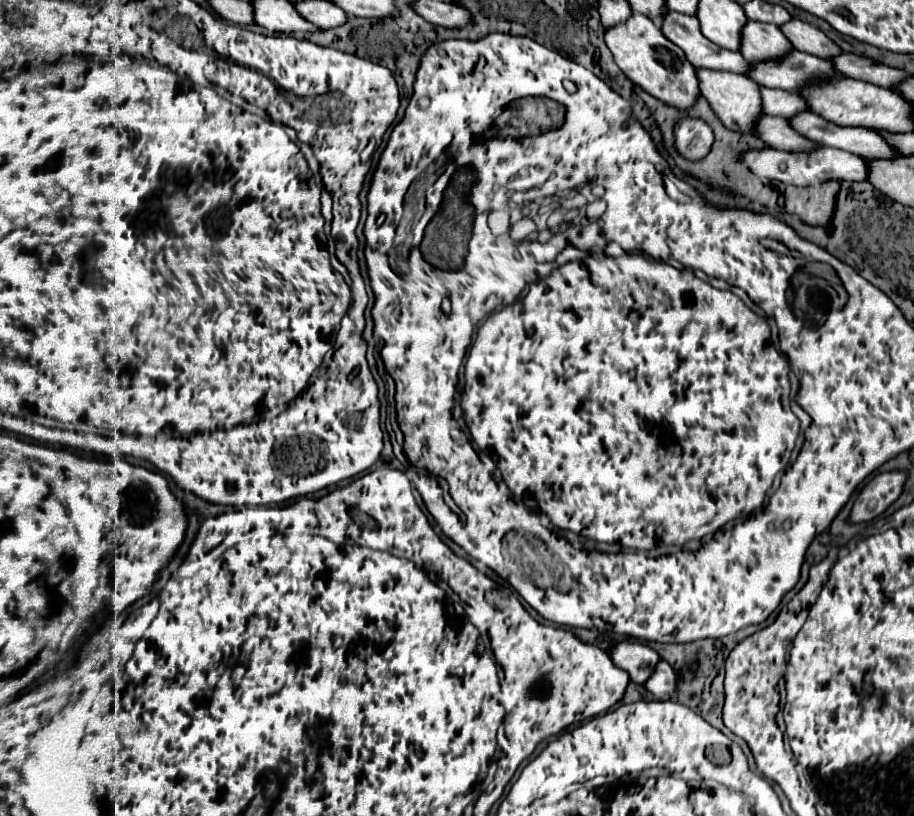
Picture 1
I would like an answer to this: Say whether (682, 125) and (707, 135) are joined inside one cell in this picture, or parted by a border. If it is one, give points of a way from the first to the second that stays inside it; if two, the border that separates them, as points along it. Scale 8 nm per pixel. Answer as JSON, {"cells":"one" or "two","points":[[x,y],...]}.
{"cells":"one","points":[[704,131]]}

